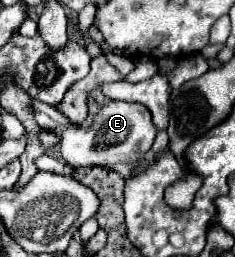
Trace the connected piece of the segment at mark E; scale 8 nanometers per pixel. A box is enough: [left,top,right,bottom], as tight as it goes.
[31,100,157,178]

